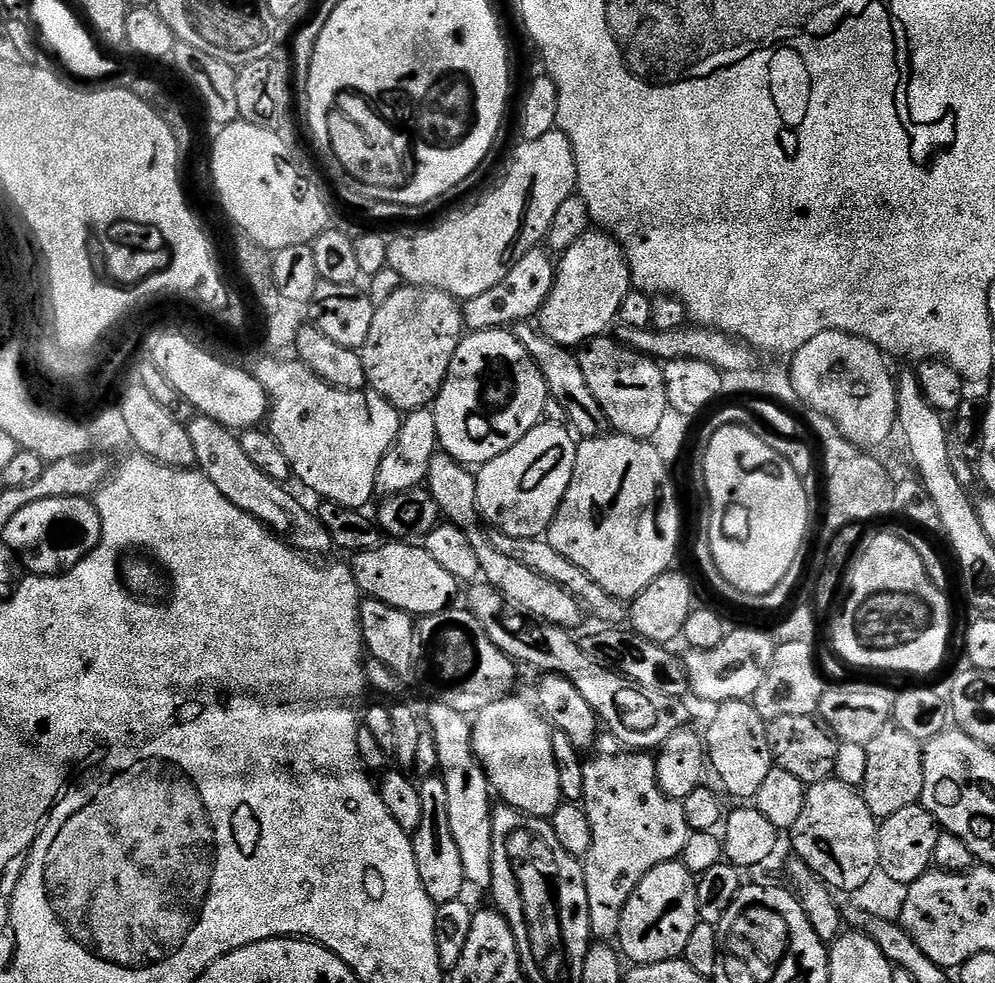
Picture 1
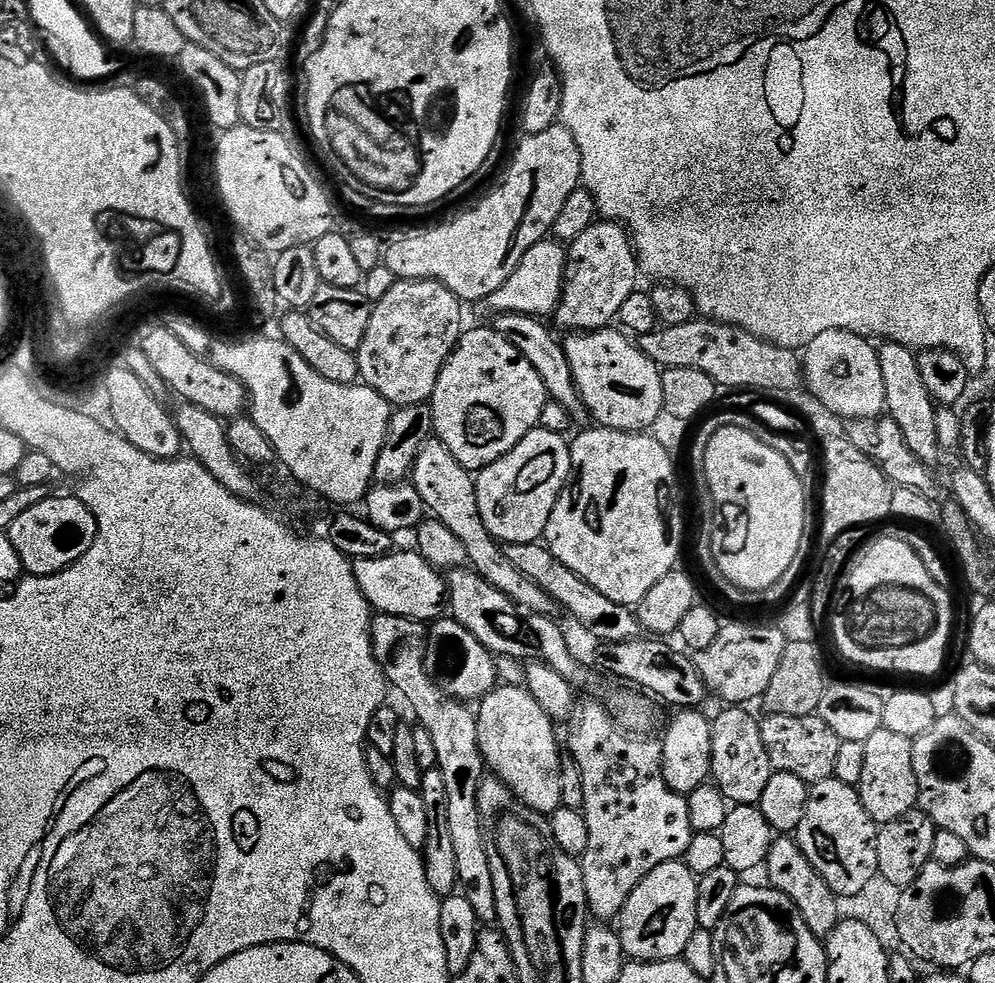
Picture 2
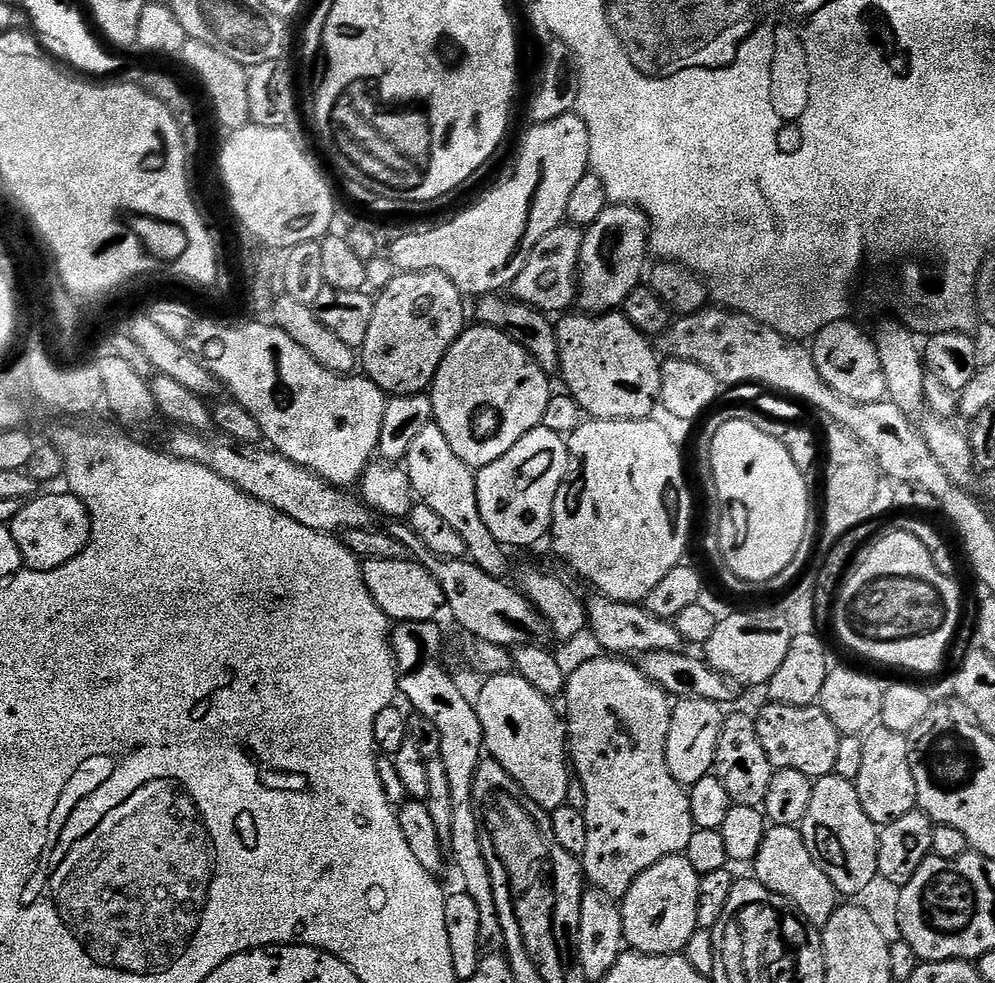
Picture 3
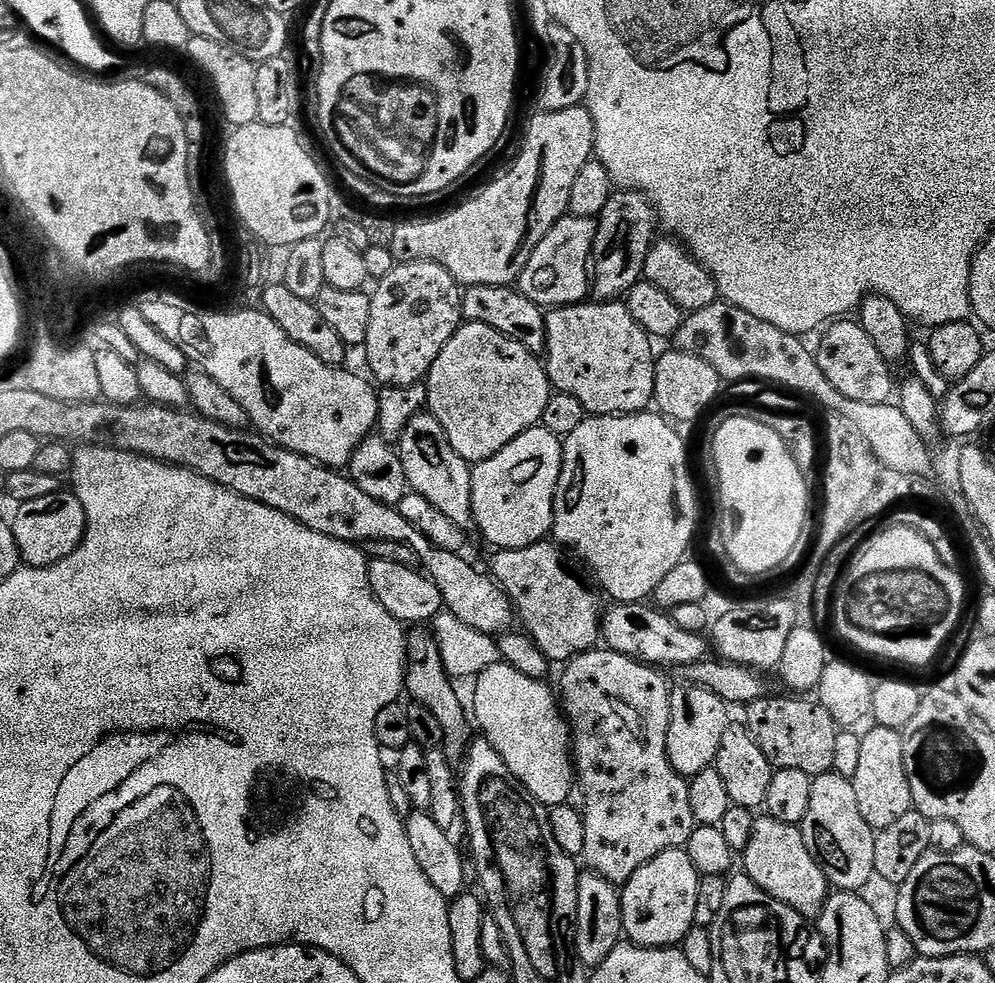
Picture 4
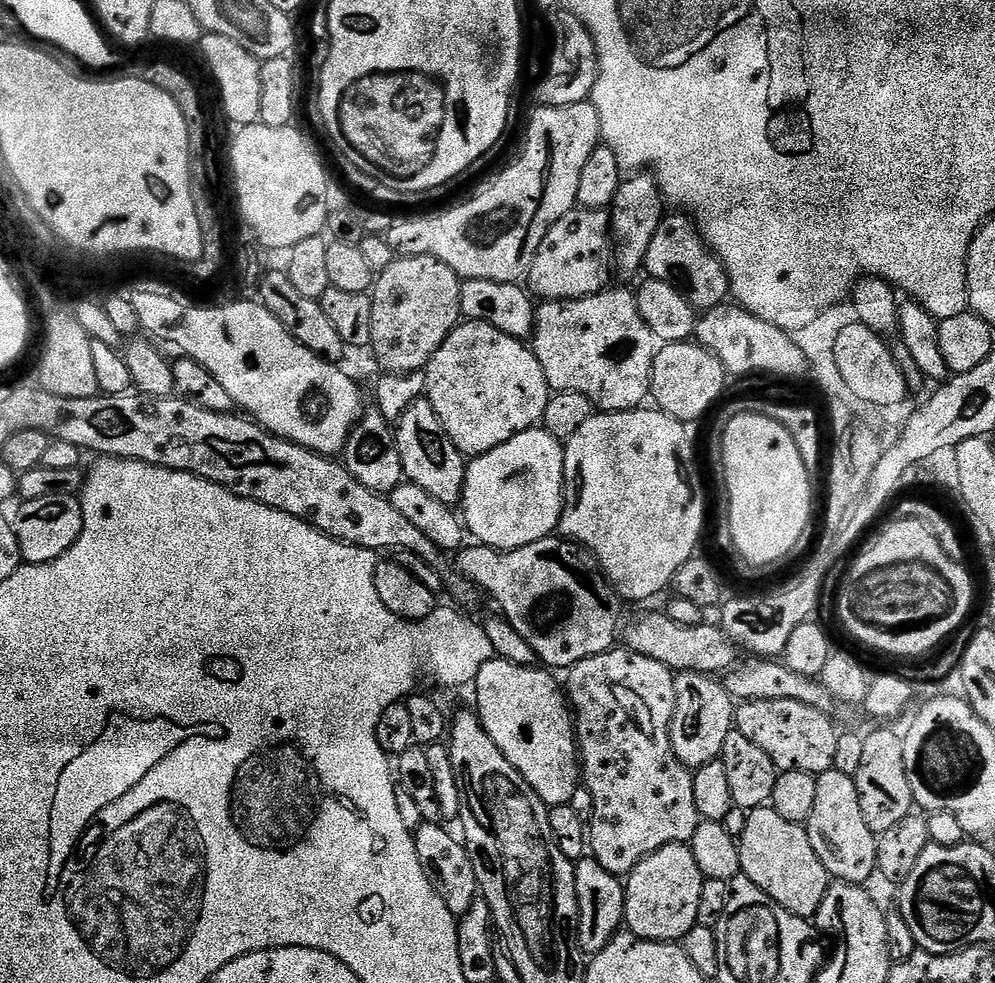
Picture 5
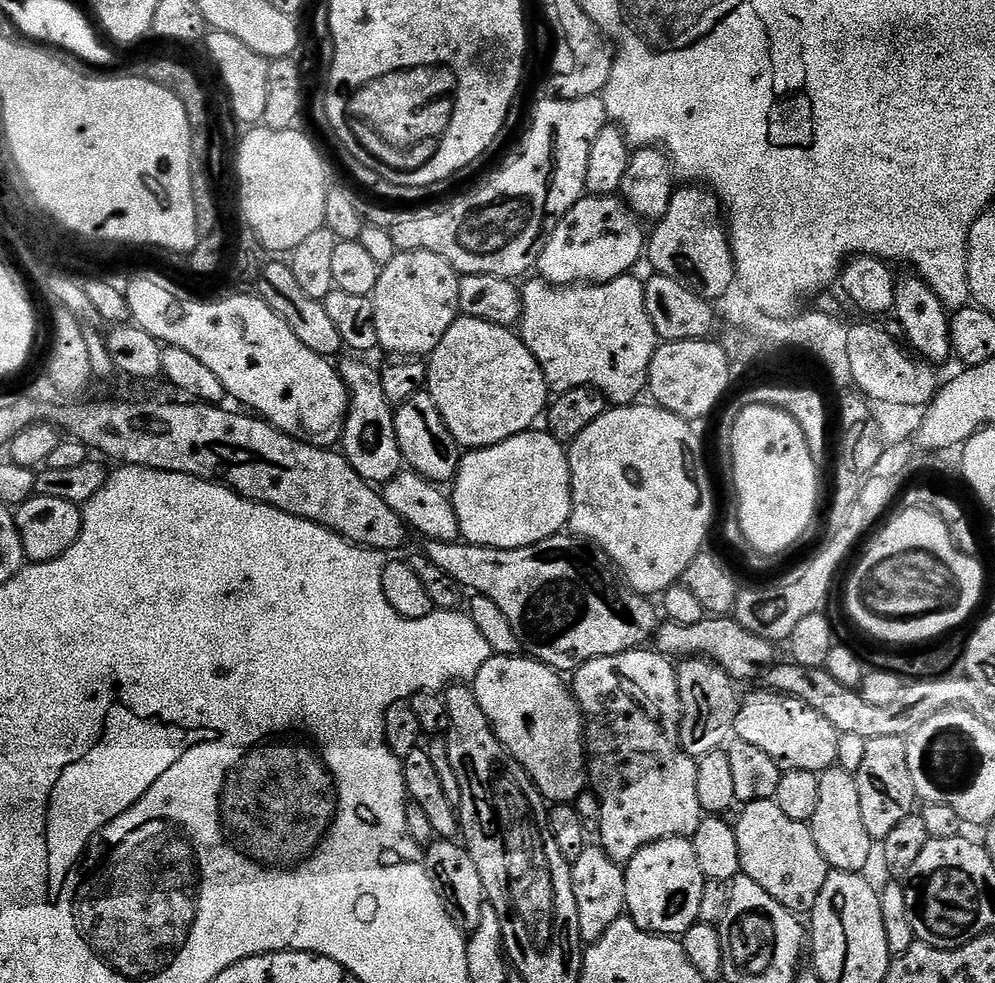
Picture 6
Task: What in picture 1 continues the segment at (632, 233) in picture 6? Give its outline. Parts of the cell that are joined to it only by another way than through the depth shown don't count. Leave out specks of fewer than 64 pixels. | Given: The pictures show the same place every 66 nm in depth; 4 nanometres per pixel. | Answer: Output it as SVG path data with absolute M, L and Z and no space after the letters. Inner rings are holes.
M543 247L532 248L522 254L522 258L518 258L510 274L506 274L498 286L490 286L490 290L478 294L478 298L463 301L465 329L468 332L485 332L491 328L508 328L539 317L540 308L546 302L556 277L556 264L551 258Z

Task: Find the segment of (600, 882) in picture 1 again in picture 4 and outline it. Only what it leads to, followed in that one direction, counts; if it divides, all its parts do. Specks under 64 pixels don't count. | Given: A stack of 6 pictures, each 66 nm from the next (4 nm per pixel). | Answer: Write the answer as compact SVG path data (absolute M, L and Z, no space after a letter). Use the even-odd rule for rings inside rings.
M589 650L578 656L573 656L567 661L564 677L560 680L558 696L562 701L562 711L570 721L572 733L572 747L574 749L574 772L578 777L578 787L586 794L586 810L584 813L584 825L586 826L586 846L584 847L583 859L588 860L587 867L597 872L602 878L606 878L611 884L623 886L628 883L635 872L646 862L658 858L671 848L684 848L688 843L690 834L698 826L694 818L694 810L690 810L690 790L688 780L674 770L674 766L668 757L668 731L670 730L670 718L672 717L672 694L673 689L668 688L664 681L665 673L657 670L651 664L639 664L634 658L626 658L617 652L607 650Z

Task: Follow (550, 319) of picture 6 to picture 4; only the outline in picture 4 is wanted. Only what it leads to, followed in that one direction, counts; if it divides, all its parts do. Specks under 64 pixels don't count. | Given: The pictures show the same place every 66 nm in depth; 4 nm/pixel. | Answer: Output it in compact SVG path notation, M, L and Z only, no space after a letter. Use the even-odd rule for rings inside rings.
M585 302L551 309L546 315L548 380L556 392L565 392L582 402L585 413L593 416L630 416L645 411L654 400L657 357L652 356L653 337L634 322L624 302Z

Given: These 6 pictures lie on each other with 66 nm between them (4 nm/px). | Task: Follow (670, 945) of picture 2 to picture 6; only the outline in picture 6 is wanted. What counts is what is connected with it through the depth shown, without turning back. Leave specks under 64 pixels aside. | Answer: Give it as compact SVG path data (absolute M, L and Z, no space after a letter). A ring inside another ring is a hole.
M683 836L666 838L638 850L624 868L627 915L642 930L656 936L683 937L690 926L698 923L698 905L702 902L705 878L698 867L691 839Z

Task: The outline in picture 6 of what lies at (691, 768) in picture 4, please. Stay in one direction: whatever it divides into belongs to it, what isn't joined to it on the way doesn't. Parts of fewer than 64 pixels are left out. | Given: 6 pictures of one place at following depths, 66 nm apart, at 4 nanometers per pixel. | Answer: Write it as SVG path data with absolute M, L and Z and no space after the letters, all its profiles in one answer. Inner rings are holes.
M707 658L685 659L677 667L676 681L680 691L679 741L686 754L699 758L716 748L724 748L726 741L733 735L732 727L740 709L741 697L736 696L737 685Z

